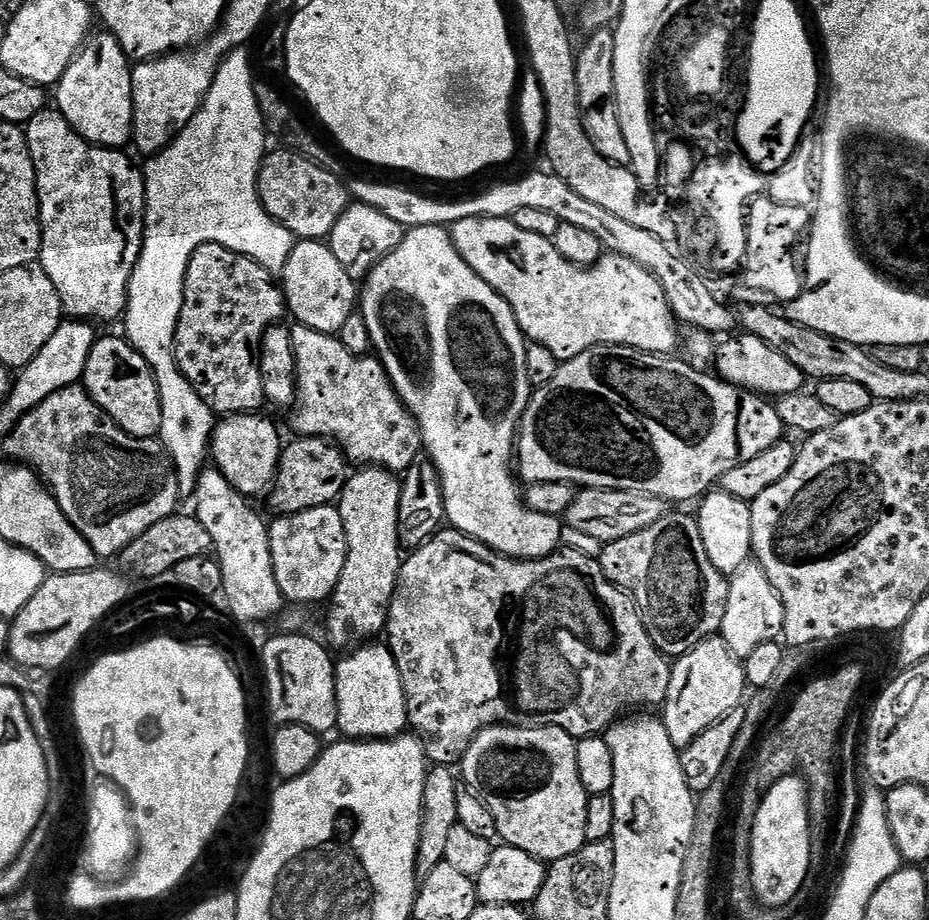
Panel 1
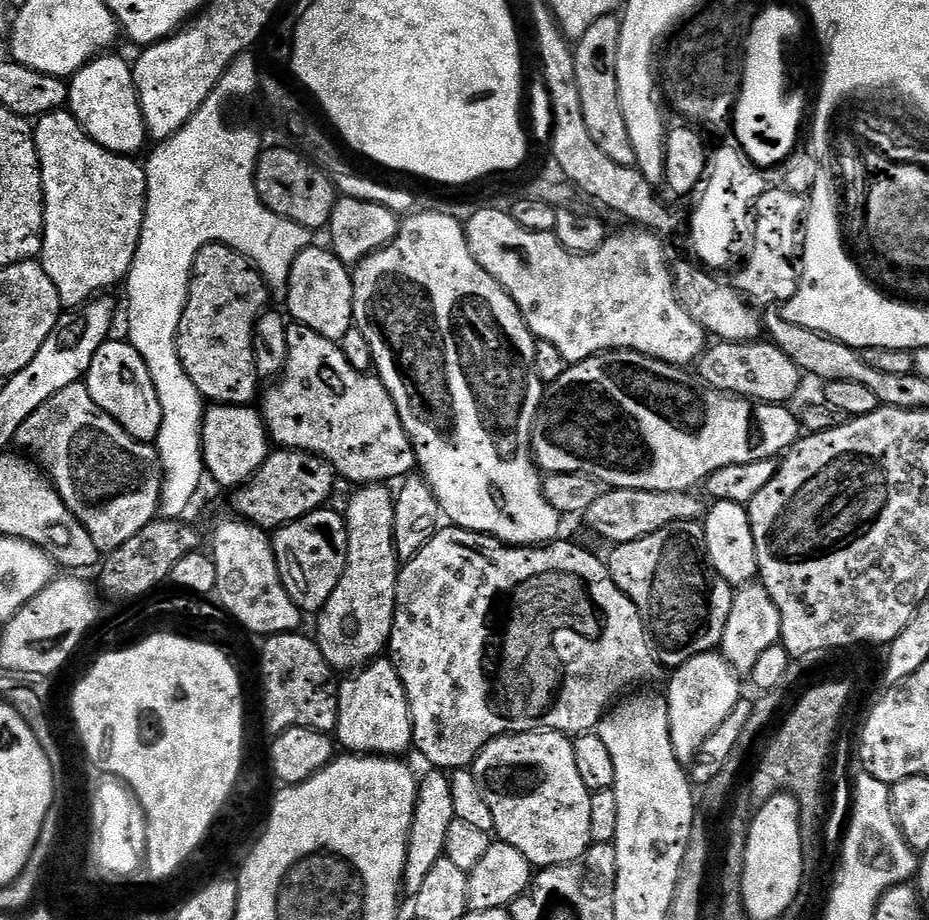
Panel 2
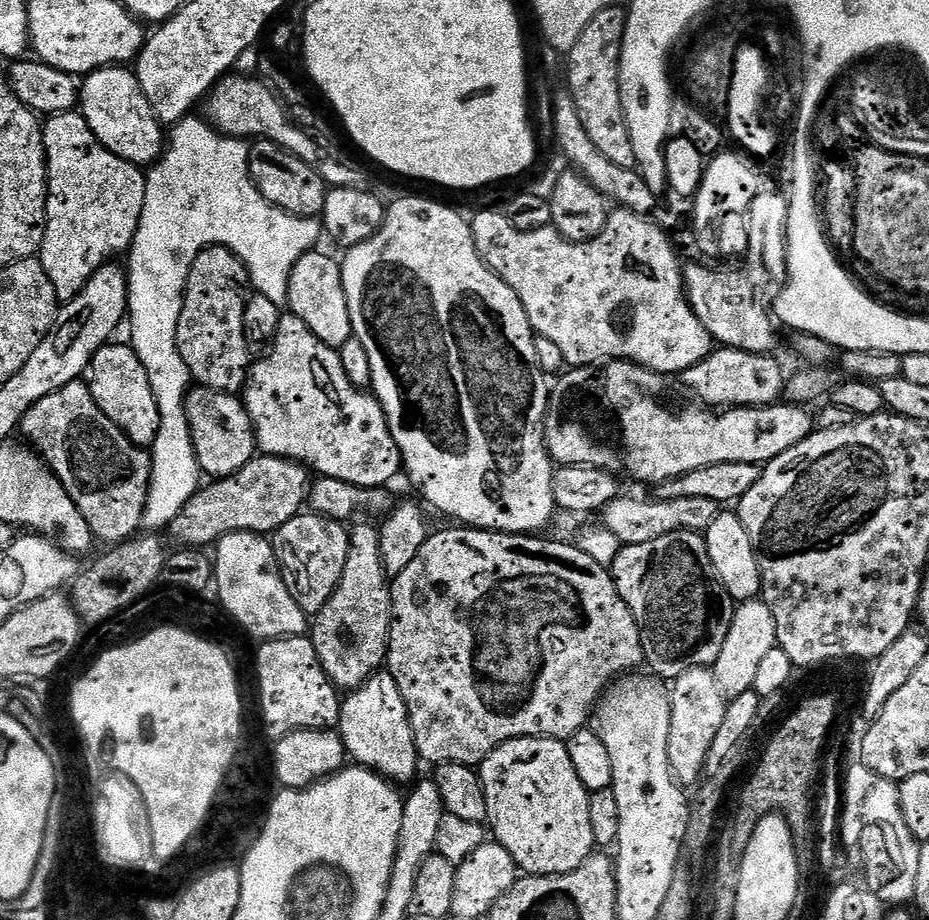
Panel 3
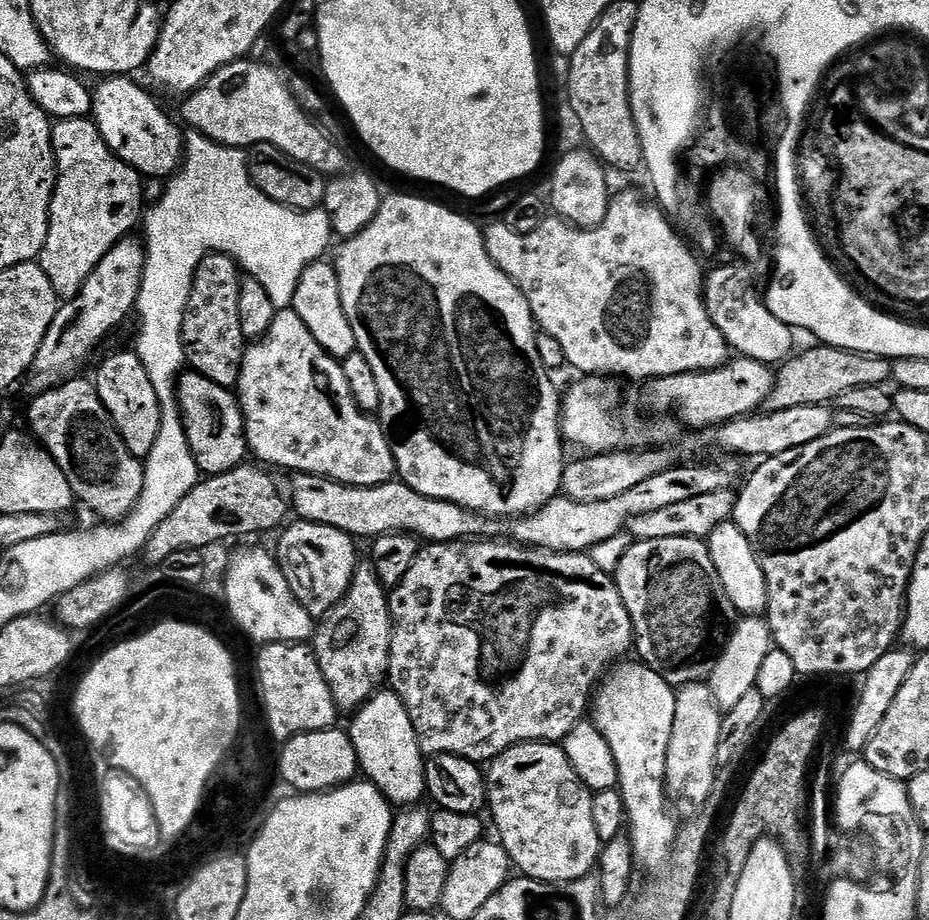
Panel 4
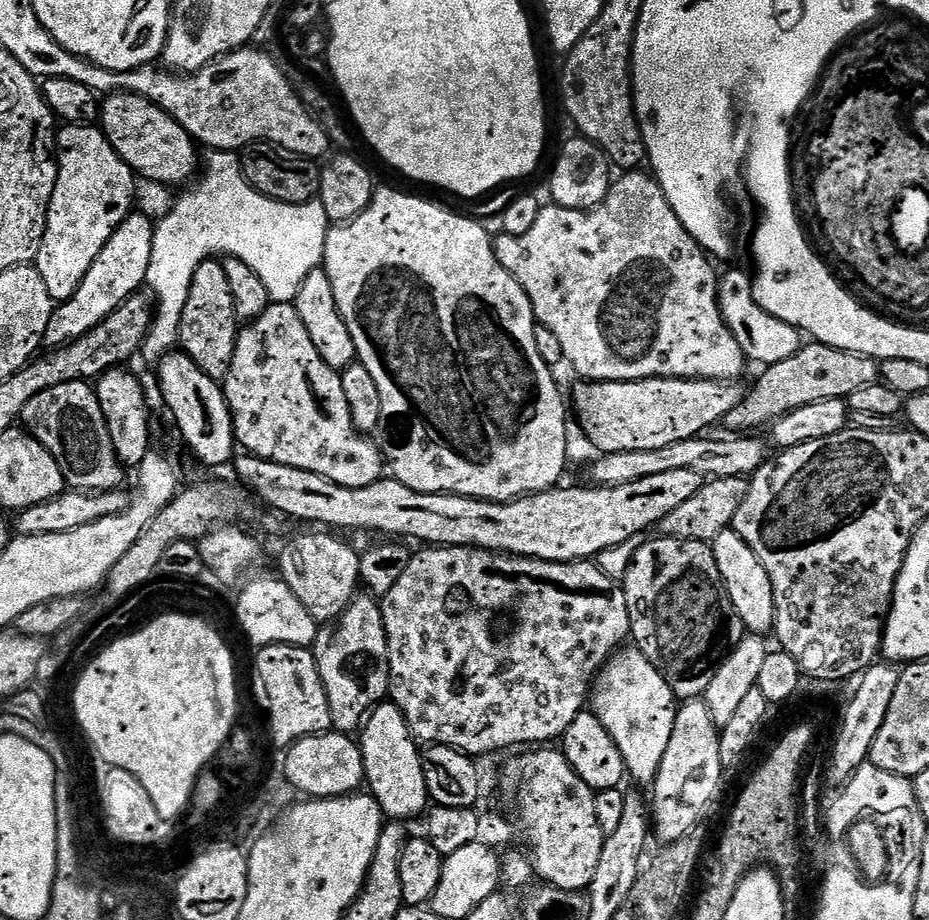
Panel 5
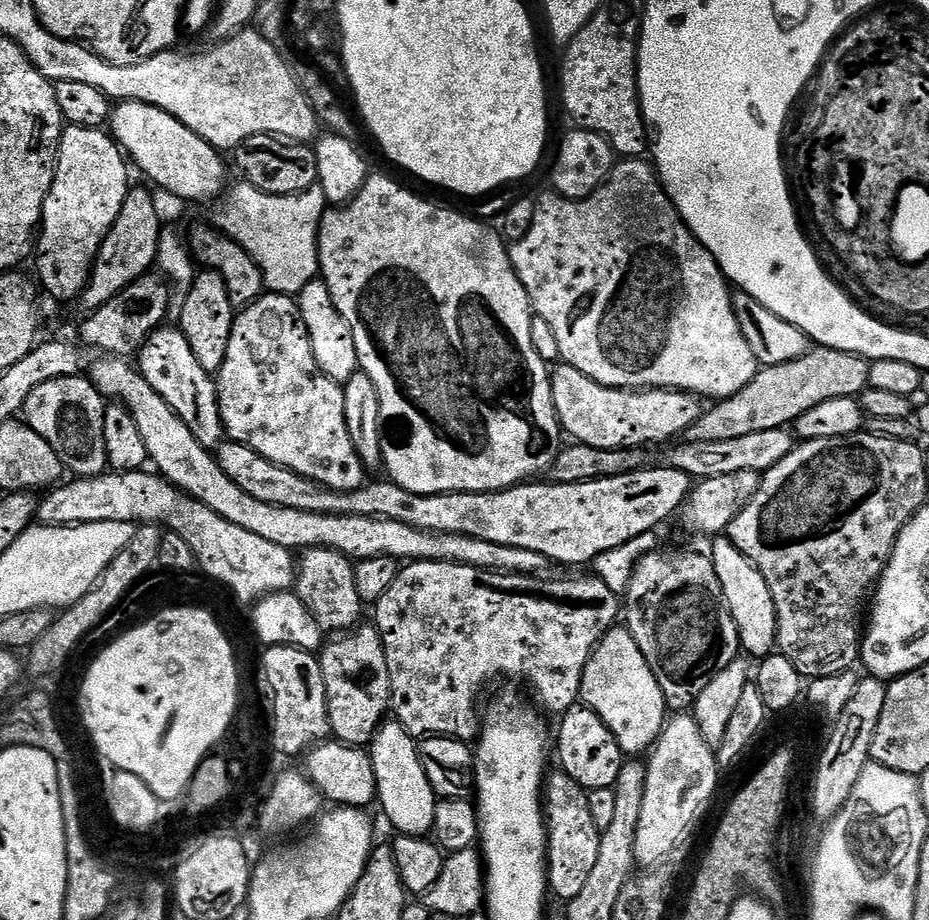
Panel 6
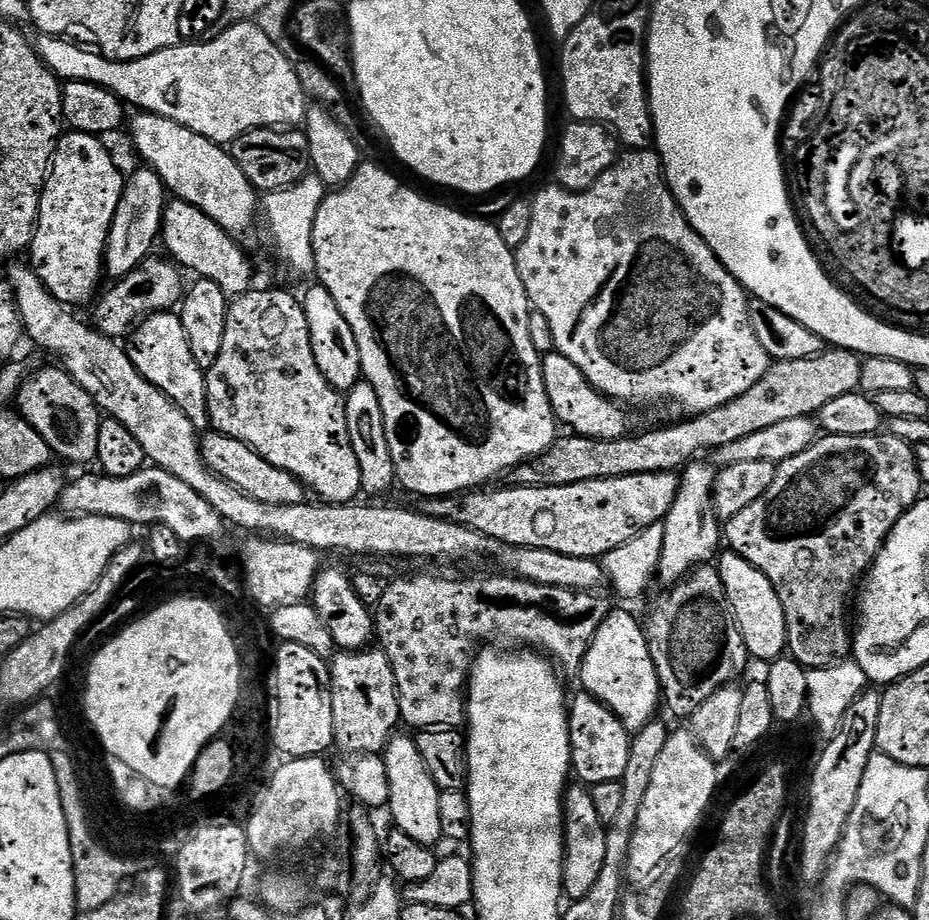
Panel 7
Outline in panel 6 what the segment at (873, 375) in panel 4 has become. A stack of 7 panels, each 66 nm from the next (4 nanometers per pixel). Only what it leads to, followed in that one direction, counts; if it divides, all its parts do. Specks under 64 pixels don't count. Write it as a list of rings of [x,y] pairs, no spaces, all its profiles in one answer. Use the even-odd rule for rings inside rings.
[[[809,347],[802,358],[794,362],[769,364],[761,367],[738,390],[738,394],[717,400],[703,414],[694,426],[685,430],[683,439],[692,442],[727,442],[733,438],[742,438],[749,434],[758,434],[762,430],[778,430],[795,425],[806,410],[814,410],[821,402],[830,402],[830,398],[859,397],[868,387],[870,361],[867,356],[853,352],[843,352],[833,348]]]

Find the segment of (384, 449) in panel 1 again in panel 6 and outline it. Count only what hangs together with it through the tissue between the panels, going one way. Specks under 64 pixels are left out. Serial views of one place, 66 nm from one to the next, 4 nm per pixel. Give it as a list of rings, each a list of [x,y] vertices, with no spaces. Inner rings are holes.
[[[268,292],[236,312],[236,320],[230,330],[230,346],[226,348],[226,362],[222,362],[214,379],[229,441],[253,448],[262,454],[262,458],[310,478],[322,488],[352,492],[355,488],[364,487],[366,469],[358,450],[354,450],[354,442],[350,442],[350,430],[346,430],[344,389],[322,374],[318,362],[314,362],[310,334],[300,313],[300,305],[293,297]]]

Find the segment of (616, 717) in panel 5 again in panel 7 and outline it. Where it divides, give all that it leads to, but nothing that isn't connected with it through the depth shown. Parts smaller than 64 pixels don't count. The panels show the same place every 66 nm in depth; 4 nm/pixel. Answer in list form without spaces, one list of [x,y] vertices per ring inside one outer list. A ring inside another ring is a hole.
[[[609,611],[586,650],[586,658],[580,663],[578,679],[579,687],[605,704],[632,734],[649,724],[657,715],[656,707],[662,704],[660,679],[650,654],[644,624],[628,612]]]

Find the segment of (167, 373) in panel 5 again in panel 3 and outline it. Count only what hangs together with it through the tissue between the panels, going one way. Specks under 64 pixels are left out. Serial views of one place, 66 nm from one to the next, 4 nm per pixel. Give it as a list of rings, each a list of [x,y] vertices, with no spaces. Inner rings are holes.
[[[196,386],[189,391],[184,405],[188,415],[194,454],[200,463],[200,471],[205,477],[232,476],[257,455],[256,432],[252,429],[252,419],[239,395]]]

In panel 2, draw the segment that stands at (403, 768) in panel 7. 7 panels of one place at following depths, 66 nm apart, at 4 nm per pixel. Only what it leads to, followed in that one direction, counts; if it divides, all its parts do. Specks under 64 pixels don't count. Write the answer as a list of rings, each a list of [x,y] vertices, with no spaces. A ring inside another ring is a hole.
[[[391,659],[374,660],[367,668],[359,669],[345,680],[348,681],[338,688],[338,718],[334,736],[339,747],[352,754],[403,757],[403,752],[413,747],[412,715],[406,690]]]

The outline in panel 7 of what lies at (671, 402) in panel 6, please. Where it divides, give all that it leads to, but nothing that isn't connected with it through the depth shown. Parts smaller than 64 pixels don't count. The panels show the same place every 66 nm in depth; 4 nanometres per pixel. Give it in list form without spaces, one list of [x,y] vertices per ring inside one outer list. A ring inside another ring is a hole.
[[[558,351],[543,353],[540,361],[542,366],[542,382],[546,386],[546,398],[550,398],[552,413],[557,421],[564,424],[569,433],[598,438],[599,440],[613,440],[629,435],[628,416],[623,407],[609,396],[602,396],[600,391],[584,377],[582,370],[570,362]],[[624,411],[624,412],[623,412]]]

